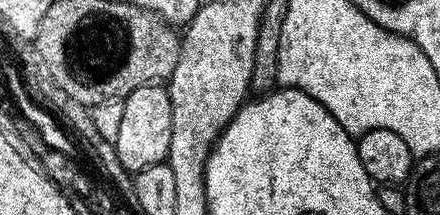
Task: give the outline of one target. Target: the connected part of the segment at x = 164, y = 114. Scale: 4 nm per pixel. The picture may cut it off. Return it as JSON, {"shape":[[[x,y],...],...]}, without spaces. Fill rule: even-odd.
{"shape":[[[164,83],[139,86],[124,97],[123,119],[119,138],[112,141],[118,152],[119,162],[132,174],[147,170],[147,166],[164,164],[171,150],[171,98]]]}

